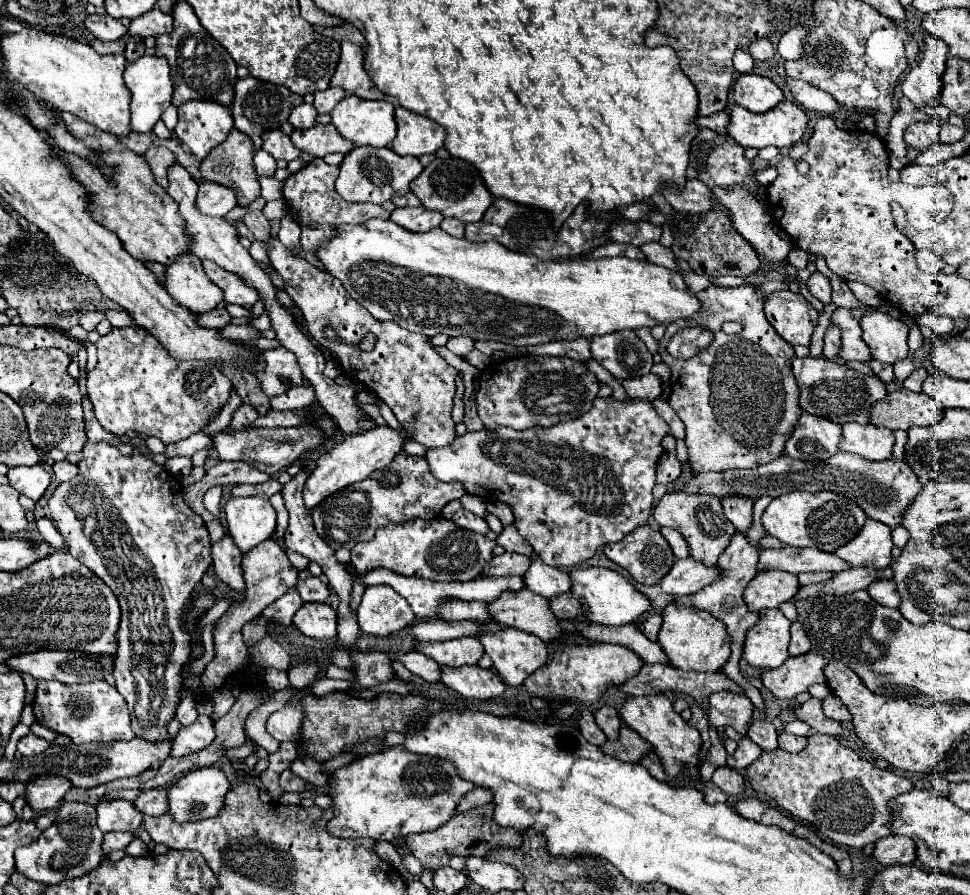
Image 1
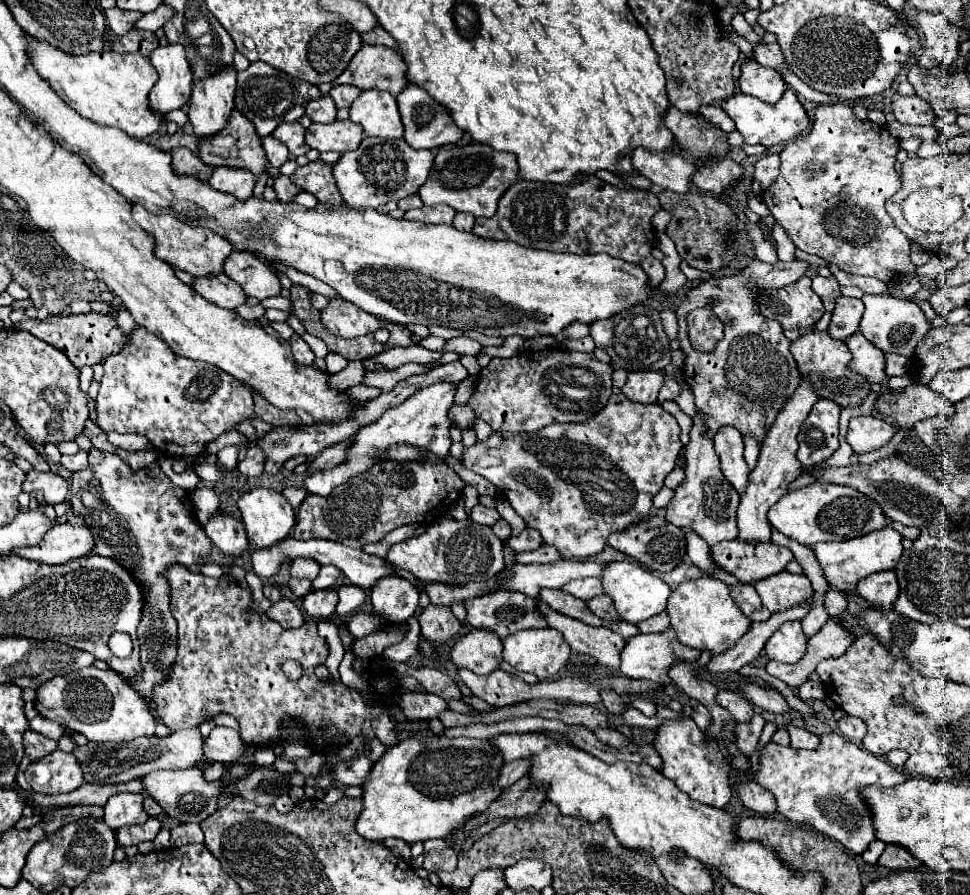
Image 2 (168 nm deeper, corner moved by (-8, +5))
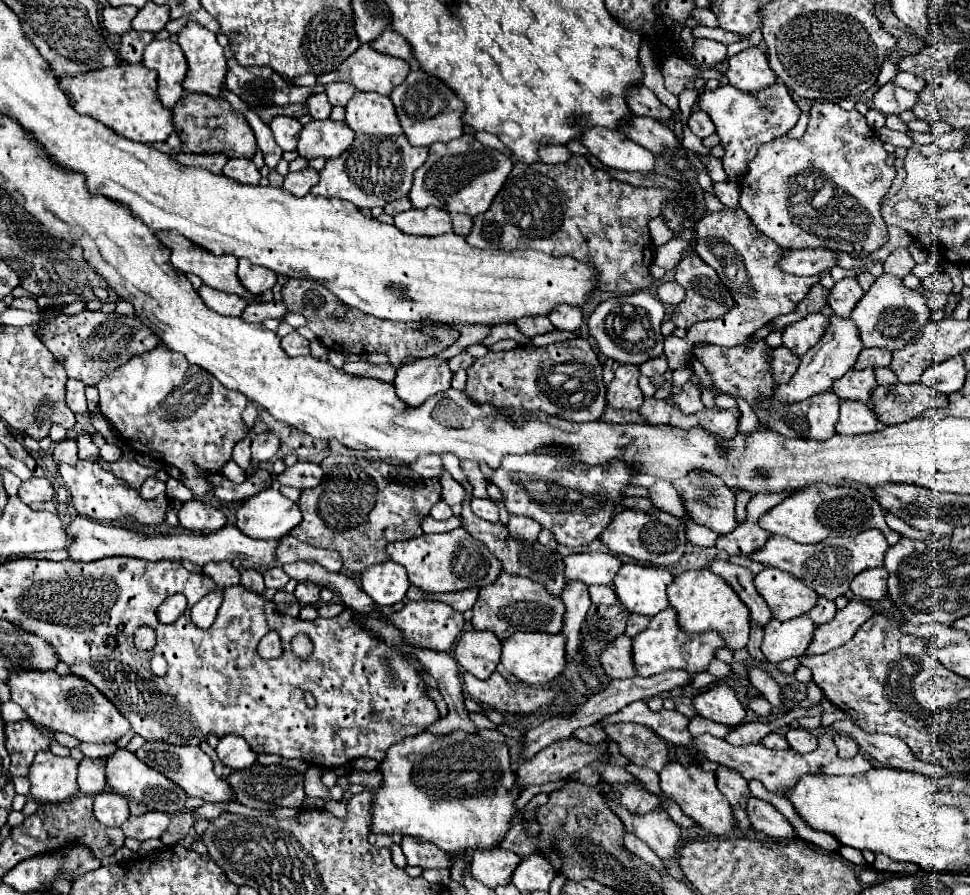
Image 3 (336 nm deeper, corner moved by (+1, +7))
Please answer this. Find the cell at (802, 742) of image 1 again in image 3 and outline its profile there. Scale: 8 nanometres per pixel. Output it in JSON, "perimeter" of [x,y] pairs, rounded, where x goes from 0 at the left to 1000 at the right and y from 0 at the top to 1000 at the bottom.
{"perimeter":[[[827,812],[814,815],[814,817],[810,819],[810,826],[812,826],[814,835],[821,837],[821,839],[825,839],[825,841],[835,841],[835,839],[839,839],[841,832],[843,832],[843,823],[841,823],[837,817],[827,815]]]}

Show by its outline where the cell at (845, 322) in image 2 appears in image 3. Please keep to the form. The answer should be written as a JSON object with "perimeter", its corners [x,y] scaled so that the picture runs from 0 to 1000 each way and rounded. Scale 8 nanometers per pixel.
{"perimeter":[[[870,309],[860,318],[854,332],[854,341],[860,352],[864,354],[876,354],[880,341],[889,334],[891,323],[885,318],[882,309]]]}

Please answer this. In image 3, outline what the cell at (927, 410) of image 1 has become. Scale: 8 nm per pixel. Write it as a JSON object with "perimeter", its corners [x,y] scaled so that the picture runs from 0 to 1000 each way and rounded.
{"perimeter":[[[924,428],[915,432],[903,432],[899,439],[899,457],[911,475],[932,473],[946,466],[961,455],[975,455],[977,444],[953,428]]]}

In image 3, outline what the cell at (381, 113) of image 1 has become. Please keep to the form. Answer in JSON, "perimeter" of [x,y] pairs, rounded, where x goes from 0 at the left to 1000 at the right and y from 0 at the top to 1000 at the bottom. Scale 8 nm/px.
{"perimeter":[[[367,102],[367,106],[357,117],[357,137],[365,149],[377,149],[377,151],[414,149],[402,108],[396,108],[392,104]]]}

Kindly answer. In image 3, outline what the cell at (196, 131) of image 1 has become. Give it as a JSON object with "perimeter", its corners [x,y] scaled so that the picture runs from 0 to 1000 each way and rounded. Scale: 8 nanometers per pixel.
{"perimeter":[[[192,26],[181,41],[194,68],[190,99],[225,108],[233,86],[233,64],[223,39],[206,26]]]}

